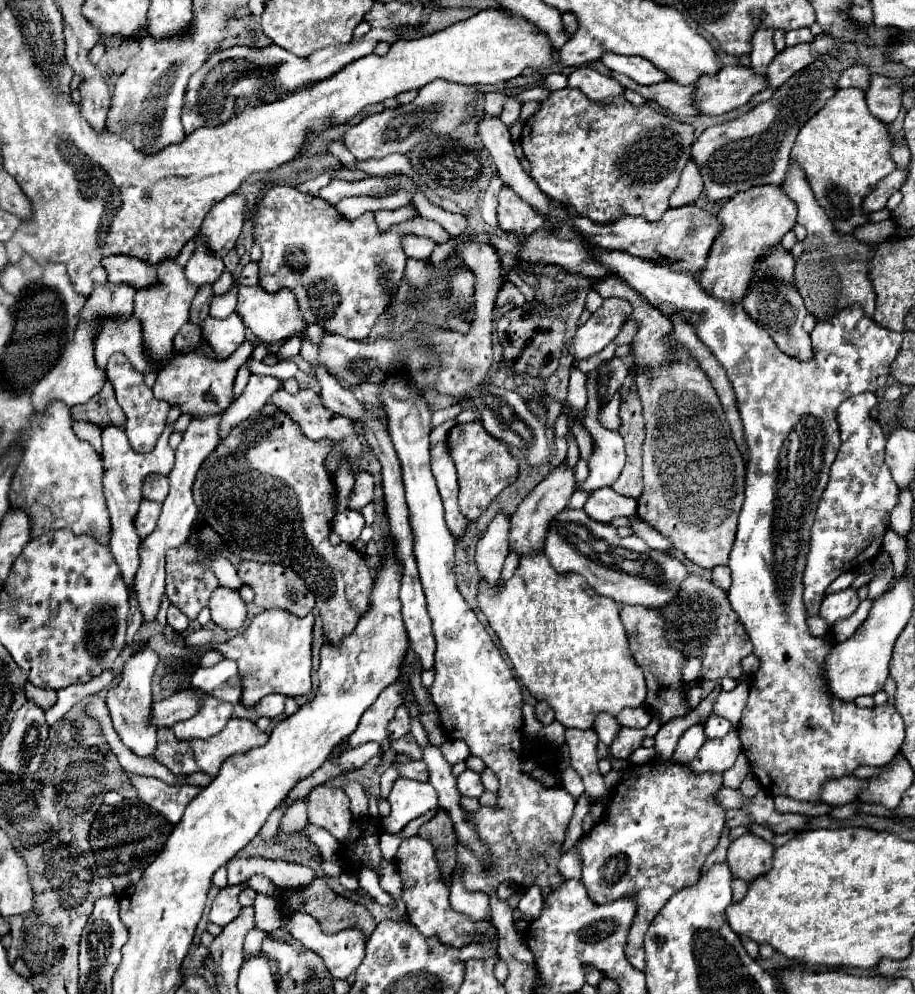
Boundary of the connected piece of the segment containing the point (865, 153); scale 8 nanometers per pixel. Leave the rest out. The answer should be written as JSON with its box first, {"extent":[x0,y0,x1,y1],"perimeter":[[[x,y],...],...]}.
{"extent":[790,88,896,234],"perimeter":[[[838,88],[836,94],[826,102],[826,106],[820,112],[816,112],[800,128],[796,144],[790,152],[790,162],[794,160],[794,164],[802,166],[818,204],[830,216],[834,228],[838,228],[838,232],[842,232],[842,234],[852,234],[852,230],[856,226],[868,222],[868,218],[860,210],[862,198],[868,192],[872,192],[872,188],[876,186],[878,180],[882,180],[896,168],[890,154],[892,154],[892,140],[888,136],[888,128],[886,128],[886,124],[882,124],[878,118],[874,118],[870,114],[866,100],[864,100],[864,92],[860,88]]]}

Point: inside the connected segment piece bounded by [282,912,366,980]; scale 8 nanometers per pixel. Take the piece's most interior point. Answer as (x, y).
(342, 952)

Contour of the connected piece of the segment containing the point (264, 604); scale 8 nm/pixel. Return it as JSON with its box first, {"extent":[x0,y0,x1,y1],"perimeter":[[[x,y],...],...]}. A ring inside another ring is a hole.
{"extent":[238,562,314,616],"perimeter":[[[242,562],[238,566],[238,574],[242,578],[244,584],[252,586],[252,590],[256,592],[256,606],[268,610],[268,608],[282,608],[292,612],[294,616],[306,616],[308,612],[312,612],[314,608],[314,594],[310,592],[310,588],[304,584],[302,578],[298,578],[298,574],[290,568],[284,568],[282,564],[260,564],[260,562]]]}

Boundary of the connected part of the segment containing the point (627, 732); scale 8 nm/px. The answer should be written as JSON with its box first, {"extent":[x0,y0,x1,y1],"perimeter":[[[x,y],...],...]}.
{"extent":[610,722,662,760],"perimeter":[[[650,722],[650,724],[648,724],[646,728],[642,728],[642,730],[620,728],[618,736],[616,736],[614,742],[610,744],[612,756],[626,760],[636,748],[640,748],[640,744],[642,744],[642,740],[644,740],[646,736],[656,736],[656,732],[658,732],[660,726],[662,726],[662,724],[652,724],[652,722]]]}

